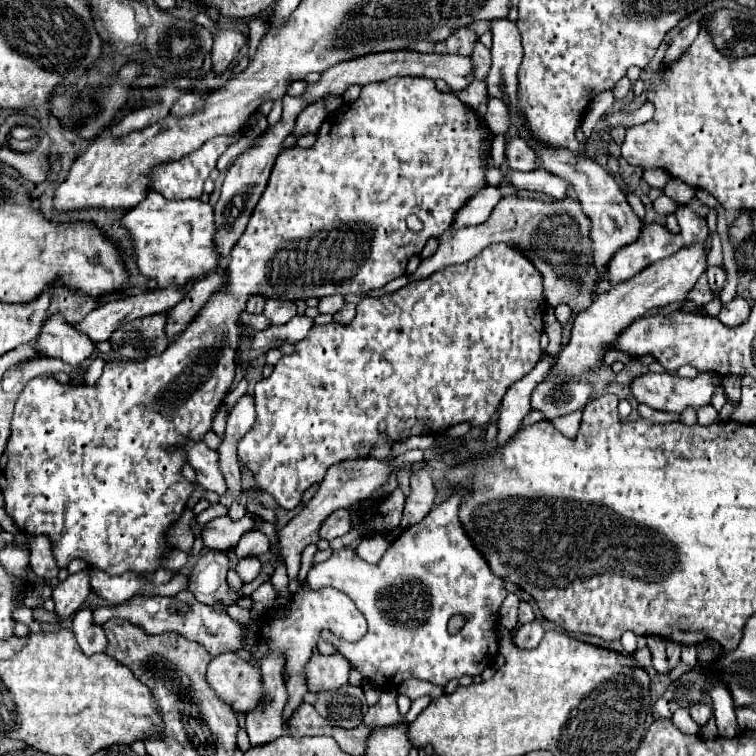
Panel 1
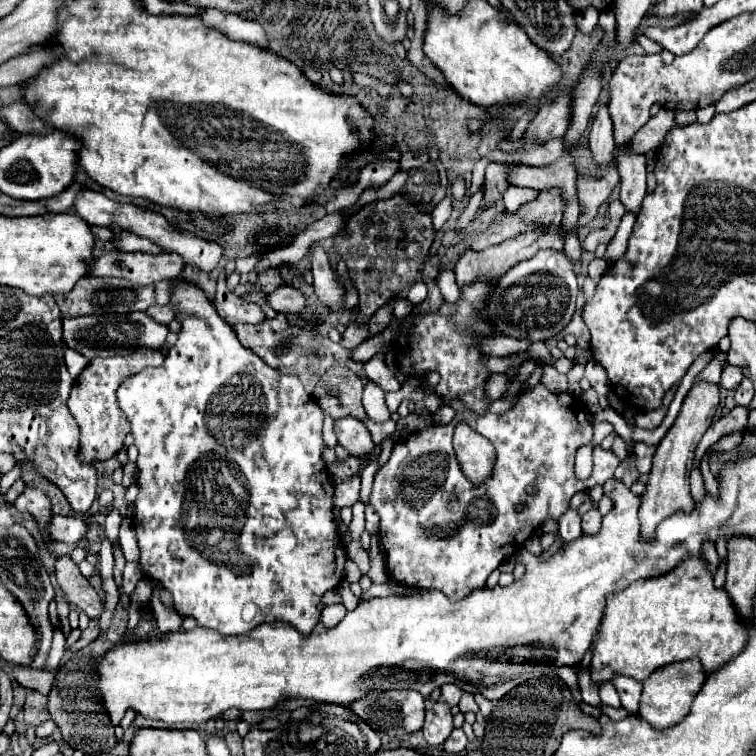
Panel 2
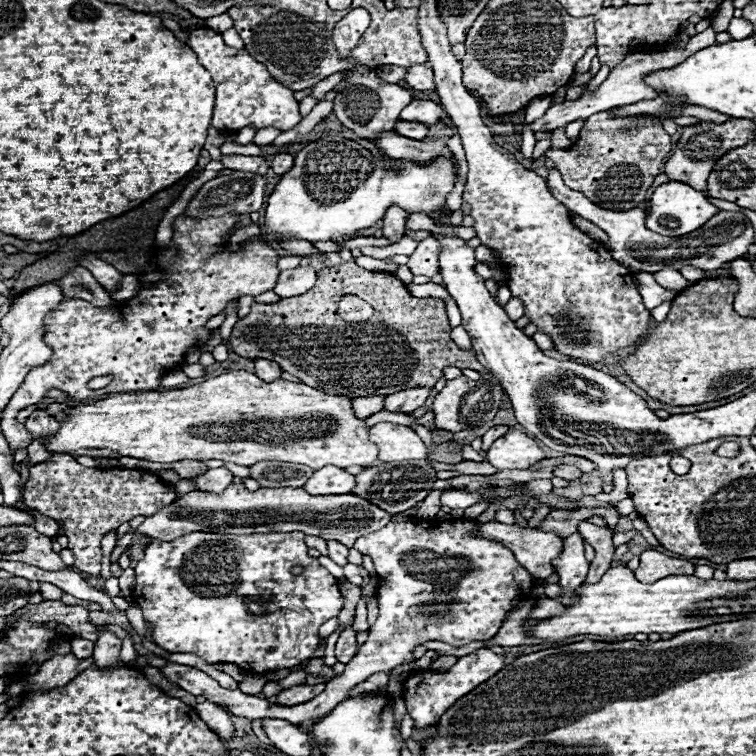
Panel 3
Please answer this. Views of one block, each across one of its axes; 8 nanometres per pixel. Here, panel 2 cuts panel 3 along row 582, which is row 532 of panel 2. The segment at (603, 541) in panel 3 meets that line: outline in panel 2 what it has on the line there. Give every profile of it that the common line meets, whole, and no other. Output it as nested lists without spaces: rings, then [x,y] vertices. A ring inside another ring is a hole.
[[[592,508],[590,512],[586,512],[586,514],[580,516],[580,518],[582,518],[582,530],[584,530],[586,534],[596,534],[596,532],[598,532],[600,520],[602,520],[598,508]]]

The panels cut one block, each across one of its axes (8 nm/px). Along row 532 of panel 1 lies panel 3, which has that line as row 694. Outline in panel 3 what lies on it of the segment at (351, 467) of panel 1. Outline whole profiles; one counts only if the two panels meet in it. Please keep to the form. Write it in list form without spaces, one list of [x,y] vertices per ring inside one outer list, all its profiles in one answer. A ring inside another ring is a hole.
[[[324,684],[286,688],[286,690],[282,690],[282,692],[276,696],[276,704],[282,704],[282,706],[296,706],[296,704],[308,702],[308,700],[312,700],[314,696],[318,696],[318,694],[322,692],[322,688],[324,688]]]

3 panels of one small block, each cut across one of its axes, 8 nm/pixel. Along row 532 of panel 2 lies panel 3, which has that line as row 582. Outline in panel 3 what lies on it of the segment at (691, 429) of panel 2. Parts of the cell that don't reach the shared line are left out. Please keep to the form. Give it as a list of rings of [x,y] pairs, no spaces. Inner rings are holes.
[[[646,550],[640,554],[640,566],[634,572],[640,582],[656,582],[666,576],[678,576],[678,574],[694,574],[694,564],[680,558],[670,558],[656,550]]]

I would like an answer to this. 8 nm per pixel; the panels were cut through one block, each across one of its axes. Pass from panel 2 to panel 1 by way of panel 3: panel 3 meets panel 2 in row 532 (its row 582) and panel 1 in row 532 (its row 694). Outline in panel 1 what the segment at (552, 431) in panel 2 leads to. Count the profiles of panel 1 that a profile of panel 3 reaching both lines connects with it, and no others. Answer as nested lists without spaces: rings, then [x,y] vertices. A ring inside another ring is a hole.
[[[338,510],[338,512],[332,512],[324,522],[322,522],[322,528],[320,528],[320,538],[326,538],[326,540],[334,540],[342,534],[350,532],[350,512],[348,510]],[[244,514],[240,520],[232,520],[228,516],[216,518],[208,522],[204,528],[194,524],[194,534],[198,536],[204,530],[204,546],[212,550],[234,550],[240,538],[252,530],[258,530],[256,516]]]

